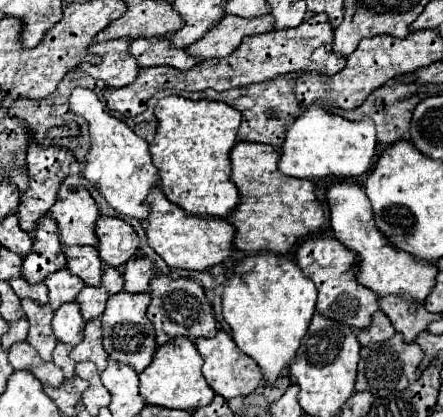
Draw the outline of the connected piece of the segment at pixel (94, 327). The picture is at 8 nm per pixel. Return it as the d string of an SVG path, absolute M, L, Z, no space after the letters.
M93 319L93 321L87 323L85 337L77 347L73 347L71 357L75 361L91 361L91 363L95 363L99 373L107 367L109 355L105 353L103 345L101 345L101 321L99 319Z

